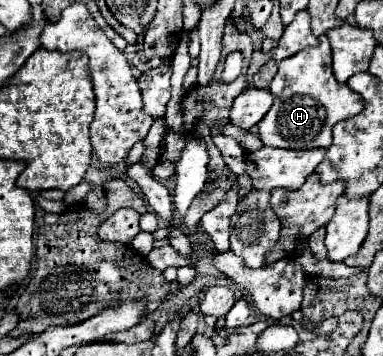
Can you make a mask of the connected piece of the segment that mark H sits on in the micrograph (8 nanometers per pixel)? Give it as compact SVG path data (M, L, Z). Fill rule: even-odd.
M325 35L319 45L305 49L291 57L293 73L277 73L271 85L275 105L259 121L259 139L267 147L281 149L327 149L331 145L331 129L335 123L345 121L363 111L365 101L345 83L337 83L331 69L331 45Z

